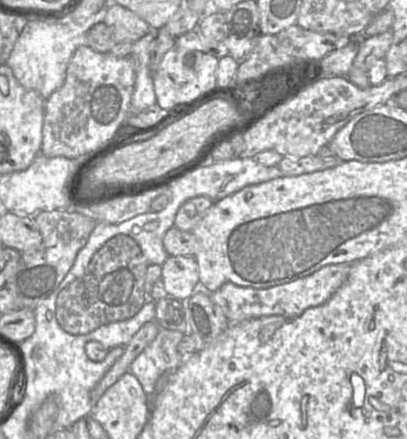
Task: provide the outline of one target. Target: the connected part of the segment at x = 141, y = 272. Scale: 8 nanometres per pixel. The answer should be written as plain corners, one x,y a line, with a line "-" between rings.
127,235
108,240
92,256
84,274
58,296
56,317
59,325
73,335
85,335
113,322
134,317
148,300
145,279
148,261
137,242

